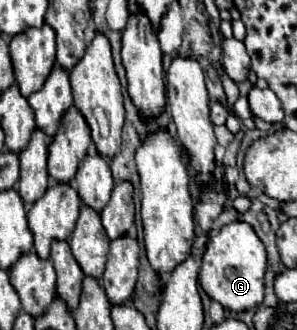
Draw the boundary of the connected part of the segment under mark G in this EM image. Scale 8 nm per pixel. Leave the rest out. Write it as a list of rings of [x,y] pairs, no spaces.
[[[232,222],[224,226],[216,236],[210,238],[210,244],[206,244],[206,252],[202,256],[202,266],[200,266],[200,286],[202,290],[216,302],[222,304],[222,308],[230,312],[242,312],[256,308],[264,300],[264,270],[266,270],[266,250],[256,232],[252,230],[250,224],[246,222]]]

